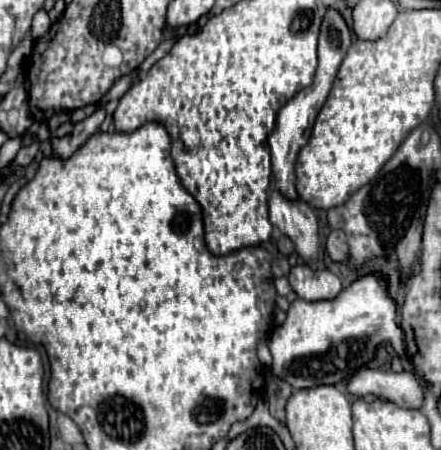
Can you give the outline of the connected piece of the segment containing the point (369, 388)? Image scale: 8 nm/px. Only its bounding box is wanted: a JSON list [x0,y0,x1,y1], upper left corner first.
[346,368,422,408]

